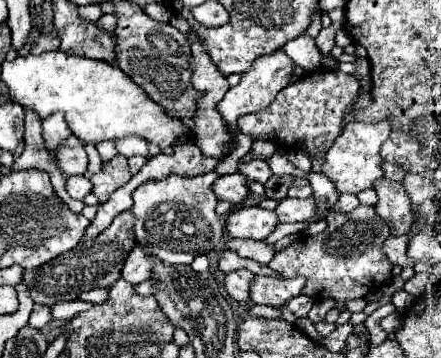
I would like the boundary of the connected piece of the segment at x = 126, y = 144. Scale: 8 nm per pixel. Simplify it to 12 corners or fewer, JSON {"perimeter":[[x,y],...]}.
{"perimeter":[[141,137],[117,139],[115,147],[125,157],[149,157]]}

